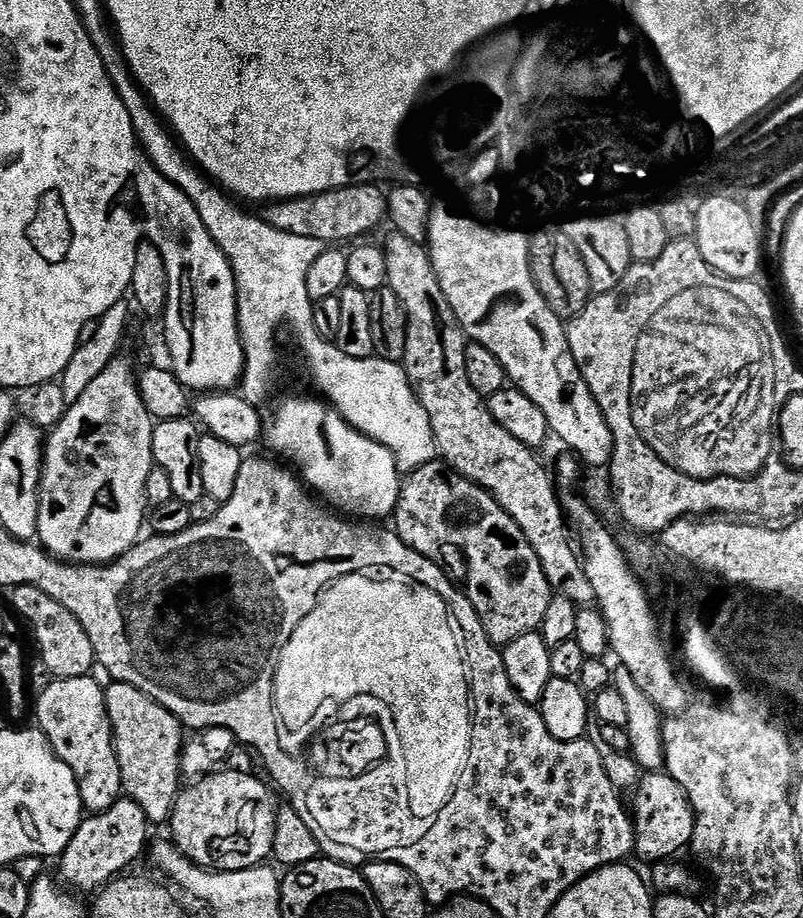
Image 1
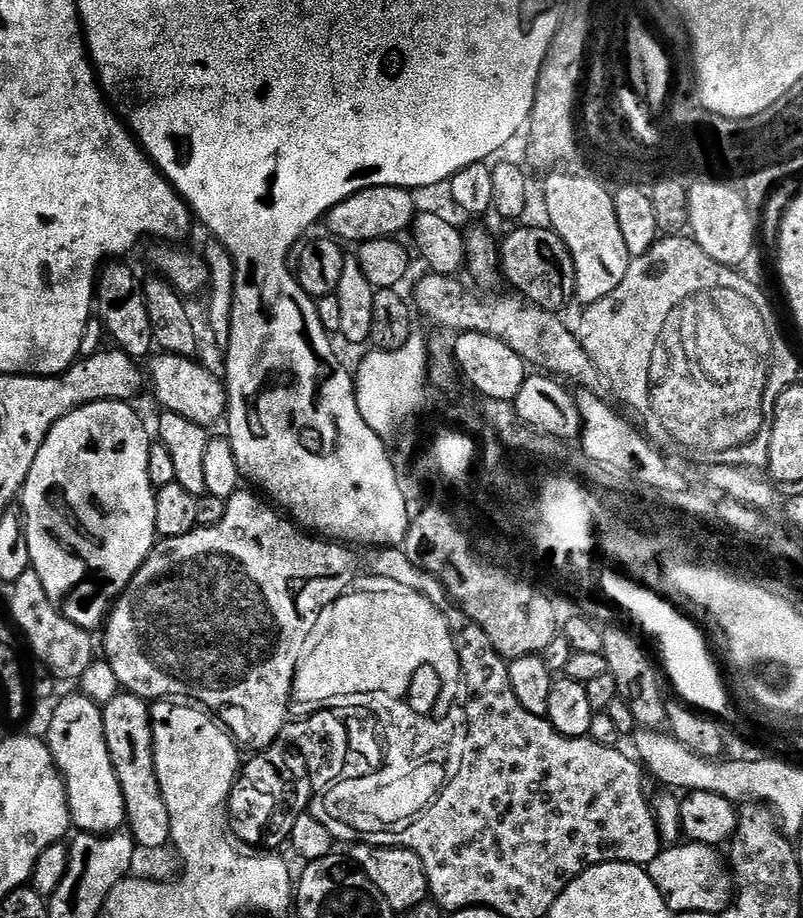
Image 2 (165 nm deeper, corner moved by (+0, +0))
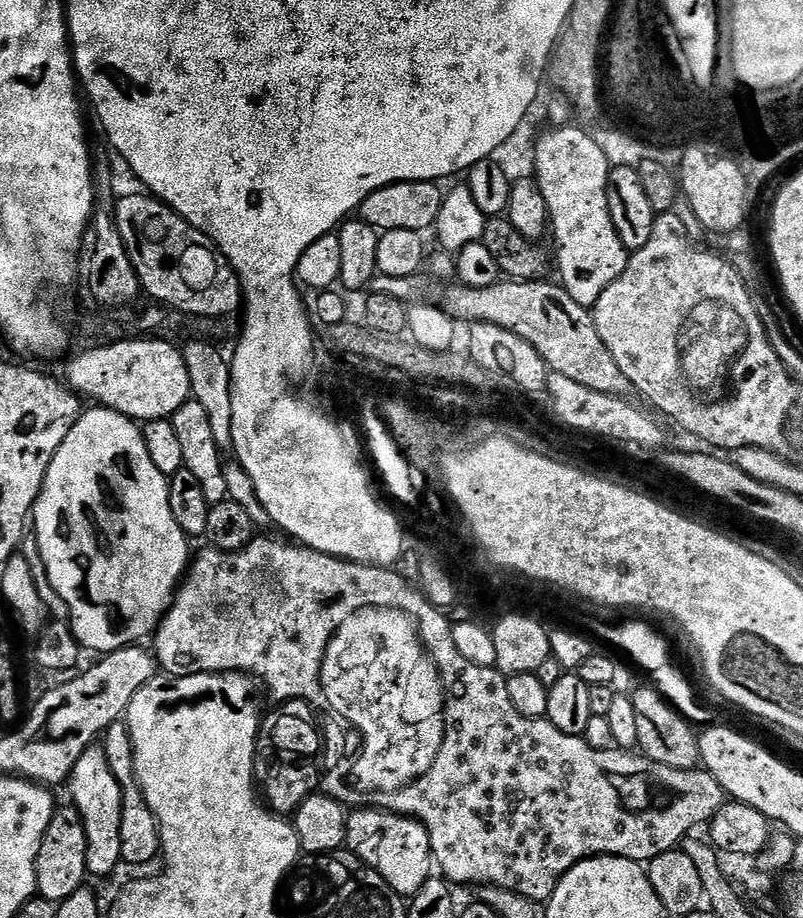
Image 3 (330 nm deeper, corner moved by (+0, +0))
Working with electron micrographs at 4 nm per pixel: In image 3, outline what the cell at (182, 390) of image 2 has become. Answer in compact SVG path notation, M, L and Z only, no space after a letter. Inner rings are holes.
M121 338L116 343L92 346L89 352L76 356L68 364L66 383L81 397L89 396L92 402L99 402L105 408L129 417L137 422L166 420L173 416L192 396L191 380L187 374L183 351L175 343L159 338L153 340L127 340Z

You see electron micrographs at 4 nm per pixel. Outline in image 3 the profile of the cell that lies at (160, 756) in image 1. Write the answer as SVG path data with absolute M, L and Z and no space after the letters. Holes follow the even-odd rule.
M117 722L108 727L102 737L102 747L110 762L110 770L114 770L114 778L118 778L120 789L124 795L122 806L122 861L127 864L148 864L156 855L161 855L160 822L150 810L146 798L142 794L140 784L136 780L134 766L134 750L132 739L128 733L128 725Z

